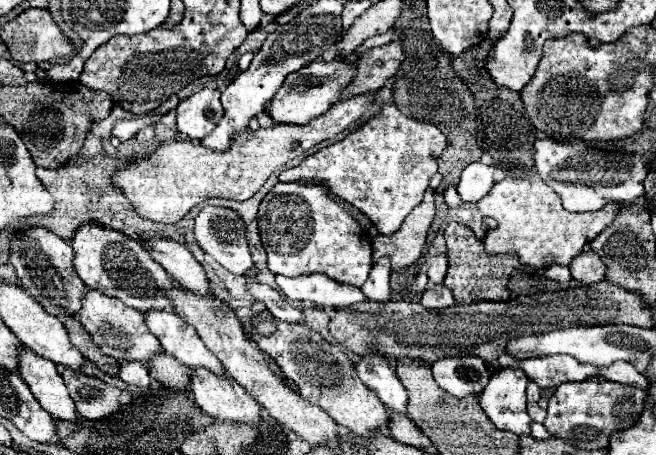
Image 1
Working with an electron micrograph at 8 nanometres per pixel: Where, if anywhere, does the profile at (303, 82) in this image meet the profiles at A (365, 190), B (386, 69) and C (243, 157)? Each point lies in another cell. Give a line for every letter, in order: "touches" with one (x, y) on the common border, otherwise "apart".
A: apart
B: touches (353, 77)
C: touches (313, 118)

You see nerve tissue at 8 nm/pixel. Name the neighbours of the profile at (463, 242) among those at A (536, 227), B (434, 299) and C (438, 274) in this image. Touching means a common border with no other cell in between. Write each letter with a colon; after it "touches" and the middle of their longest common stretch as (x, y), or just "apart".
A: touches (502, 254)
B: touches (450, 290)
C: touches (447, 268)

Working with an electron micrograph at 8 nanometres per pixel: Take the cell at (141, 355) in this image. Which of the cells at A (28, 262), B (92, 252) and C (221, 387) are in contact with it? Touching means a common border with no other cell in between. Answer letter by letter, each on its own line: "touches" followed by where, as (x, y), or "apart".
A: touches (80, 302)
B: touches (117, 299)
C: apart

